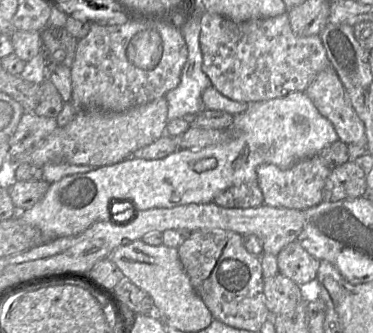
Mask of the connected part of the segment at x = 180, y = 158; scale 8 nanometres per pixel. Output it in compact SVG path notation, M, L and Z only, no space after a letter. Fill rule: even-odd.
M291 92L284 97L249 103L244 112L233 116L233 123L226 128L233 131L233 139L226 143L199 150L178 149L156 160L129 157L87 173L66 176L50 184L43 198L31 209L19 212L20 218L38 228L47 237L47 241L51 241L59 237L81 234L96 222L111 221L111 211L116 208L127 207L130 210L144 211L211 203L219 193L232 186L257 181L257 168L262 164L274 164L281 169L287 169L300 160L317 155L326 146L338 140L332 123L320 114L305 92Z

